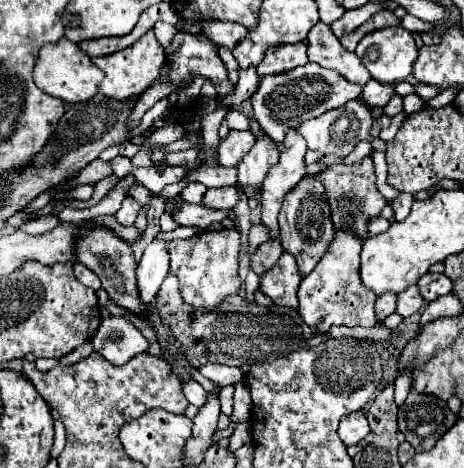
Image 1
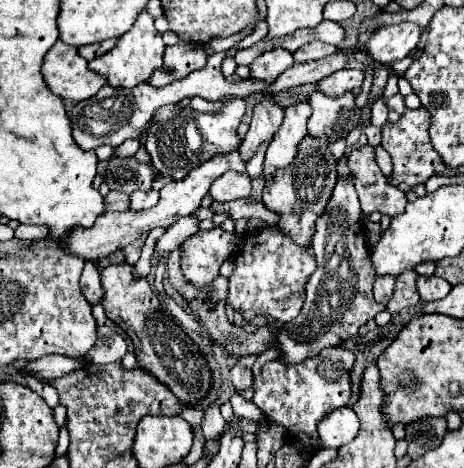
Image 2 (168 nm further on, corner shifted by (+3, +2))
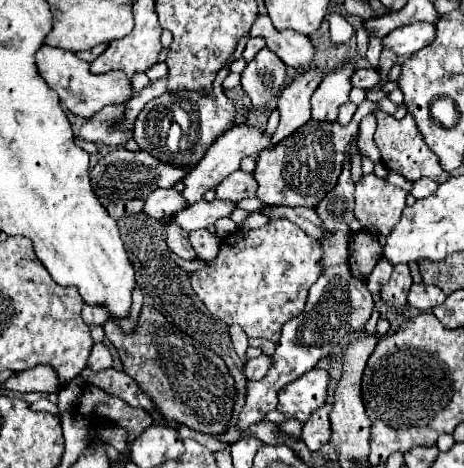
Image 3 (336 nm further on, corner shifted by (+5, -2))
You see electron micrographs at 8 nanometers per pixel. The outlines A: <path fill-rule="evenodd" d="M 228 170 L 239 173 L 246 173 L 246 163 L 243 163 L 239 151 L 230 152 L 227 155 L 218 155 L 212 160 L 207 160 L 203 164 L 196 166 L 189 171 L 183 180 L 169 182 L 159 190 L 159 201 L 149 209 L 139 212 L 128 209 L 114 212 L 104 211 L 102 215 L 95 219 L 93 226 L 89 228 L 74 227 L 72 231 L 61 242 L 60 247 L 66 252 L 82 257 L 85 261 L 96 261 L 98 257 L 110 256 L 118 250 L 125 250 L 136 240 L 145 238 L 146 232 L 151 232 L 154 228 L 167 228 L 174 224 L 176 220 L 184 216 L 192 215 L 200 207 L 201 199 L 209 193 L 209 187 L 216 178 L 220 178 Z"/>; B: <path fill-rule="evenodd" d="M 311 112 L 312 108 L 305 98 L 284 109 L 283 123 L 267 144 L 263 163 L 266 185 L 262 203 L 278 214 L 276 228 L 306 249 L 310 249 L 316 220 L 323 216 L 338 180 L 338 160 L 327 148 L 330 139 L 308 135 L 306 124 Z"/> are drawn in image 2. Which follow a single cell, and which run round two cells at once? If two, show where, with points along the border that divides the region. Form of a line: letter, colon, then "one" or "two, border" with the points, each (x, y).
A: one
B: two, border (307, 135), (298, 144), (298, 150), (291, 164), (281, 168), (266, 185)

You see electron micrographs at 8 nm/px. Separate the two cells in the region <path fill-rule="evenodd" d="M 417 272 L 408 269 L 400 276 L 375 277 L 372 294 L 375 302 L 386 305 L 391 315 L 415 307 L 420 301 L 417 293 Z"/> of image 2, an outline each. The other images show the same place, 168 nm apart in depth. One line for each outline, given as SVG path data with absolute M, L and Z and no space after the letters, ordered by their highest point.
M411 269L400 273L400 276L396 276L393 296L388 304L386 304L386 310L389 311L391 315L415 307L420 301L420 296L419 293L417 293L416 288L417 277L417 272L414 272Z
M396 276L375 277L372 294L375 302L379 304L388 304L395 290Z

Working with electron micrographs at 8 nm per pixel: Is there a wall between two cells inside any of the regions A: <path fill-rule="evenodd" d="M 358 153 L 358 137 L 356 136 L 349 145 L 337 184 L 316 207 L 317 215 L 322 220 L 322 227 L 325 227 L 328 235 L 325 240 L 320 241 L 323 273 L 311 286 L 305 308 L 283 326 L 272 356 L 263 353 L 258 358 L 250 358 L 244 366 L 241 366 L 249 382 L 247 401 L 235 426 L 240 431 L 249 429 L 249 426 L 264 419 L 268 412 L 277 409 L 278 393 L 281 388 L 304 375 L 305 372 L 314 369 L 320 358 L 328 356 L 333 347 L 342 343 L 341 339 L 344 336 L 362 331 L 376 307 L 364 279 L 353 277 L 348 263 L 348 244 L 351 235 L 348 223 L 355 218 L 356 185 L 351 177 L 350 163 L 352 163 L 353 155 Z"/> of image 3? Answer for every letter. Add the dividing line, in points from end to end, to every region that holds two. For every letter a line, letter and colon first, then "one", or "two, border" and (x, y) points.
A: two, border (272, 356), (272, 363), (266, 374), (260, 379), (249, 381)

